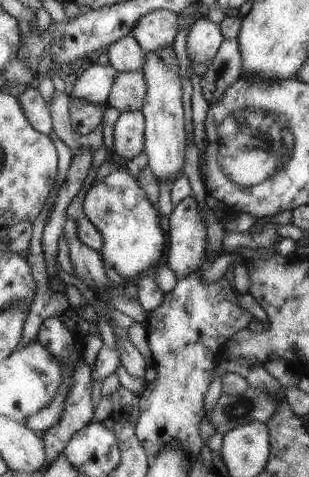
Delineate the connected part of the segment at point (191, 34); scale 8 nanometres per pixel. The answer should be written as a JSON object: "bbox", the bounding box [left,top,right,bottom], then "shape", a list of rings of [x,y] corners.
{"bbox":[185,16,223,62],"shape":[[[199,16],[188,27],[185,38],[186,56],[191,62],[209,62],[223,41],[219,26]]]}

